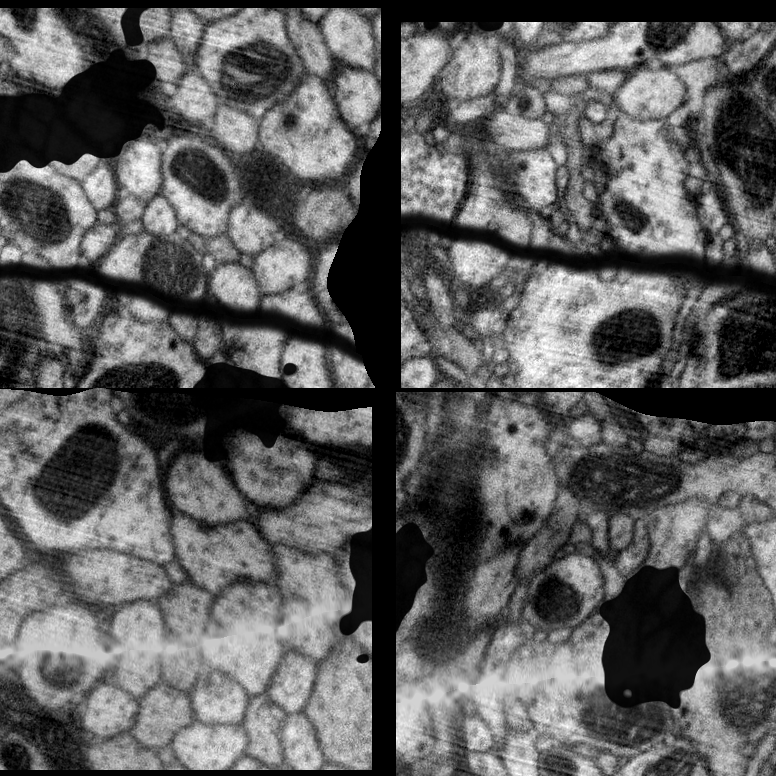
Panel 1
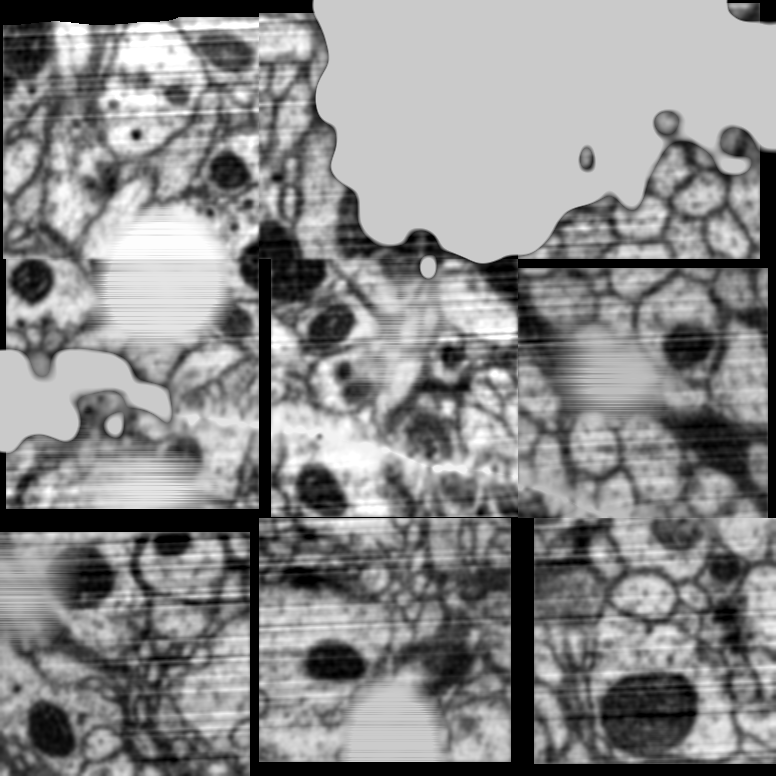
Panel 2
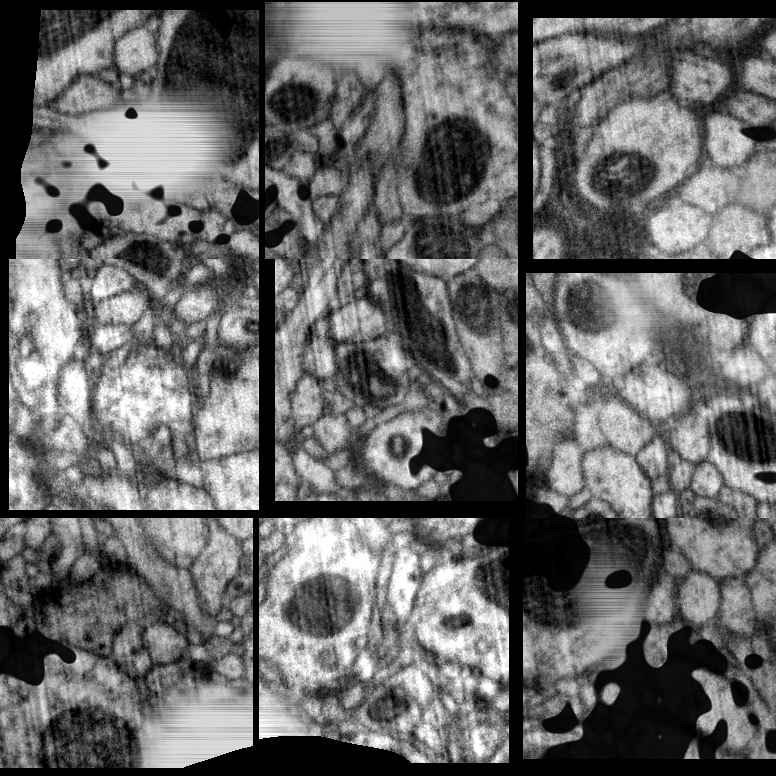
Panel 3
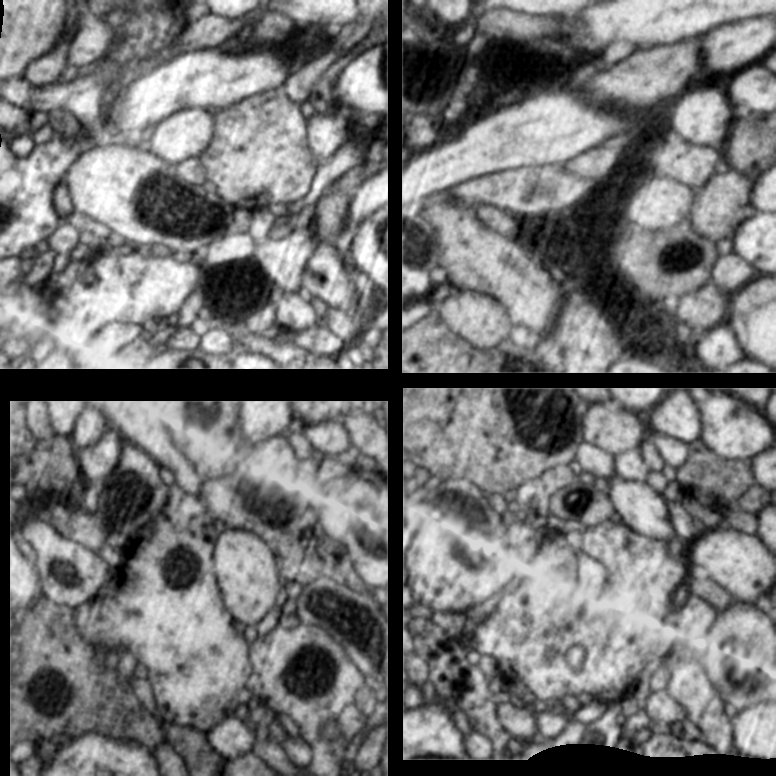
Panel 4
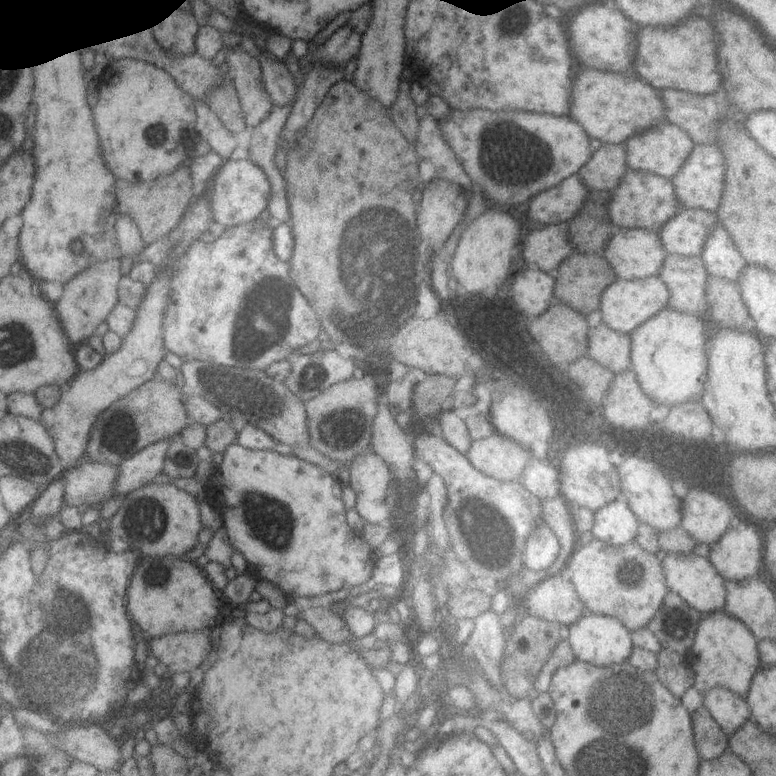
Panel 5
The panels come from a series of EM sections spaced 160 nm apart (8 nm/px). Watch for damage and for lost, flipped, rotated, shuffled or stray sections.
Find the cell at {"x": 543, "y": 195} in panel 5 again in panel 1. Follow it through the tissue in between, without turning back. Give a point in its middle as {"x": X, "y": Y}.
{"x": 137, "y": 631}

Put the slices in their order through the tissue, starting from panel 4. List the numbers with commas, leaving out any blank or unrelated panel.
4, 3, 1, 2, 5

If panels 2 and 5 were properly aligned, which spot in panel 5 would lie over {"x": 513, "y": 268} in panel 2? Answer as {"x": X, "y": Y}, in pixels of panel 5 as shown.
{"x": 492, "y": 318}

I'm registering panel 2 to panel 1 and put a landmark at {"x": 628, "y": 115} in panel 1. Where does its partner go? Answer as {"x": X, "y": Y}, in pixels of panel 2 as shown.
{"x": 302, "y": 415}

